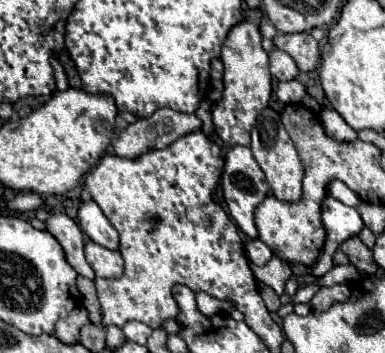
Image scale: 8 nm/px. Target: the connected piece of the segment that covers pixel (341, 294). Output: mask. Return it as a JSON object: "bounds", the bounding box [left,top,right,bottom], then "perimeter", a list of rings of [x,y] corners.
{"bounds":[310,284,350,310],"perimeter":[[[334,284],[334,286],[322,286],[314,298],[310,300],[310,308],[312,310],[328,310],[334,302],[340,300],[348,300],[350,296],[350,288],[346,284]]]}

